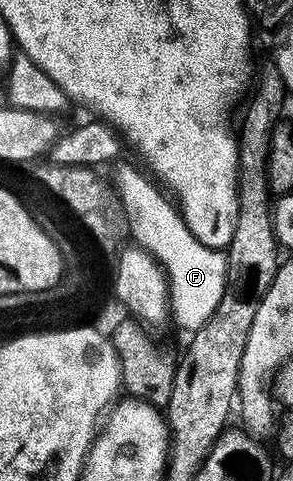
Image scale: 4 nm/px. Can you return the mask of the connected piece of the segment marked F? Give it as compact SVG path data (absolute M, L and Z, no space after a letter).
M117 160L111 166L113 169L110 181L124 205L128 233L136 240L133 242L139 248L147 249L152 258L164 268L168 277L171 320L177 321L188 331L198 330L214 315L215 308L222 299L224 285L227 283L226 256L221 250L203 245L188 230L183 212L161 192L157 182L139 164L131 165L124 160Z

